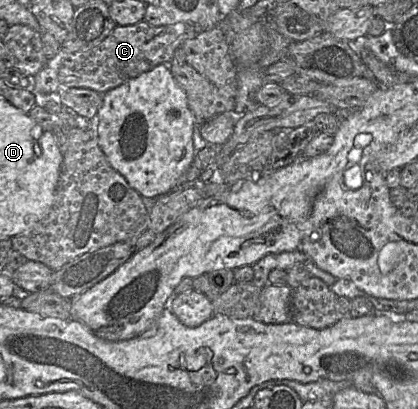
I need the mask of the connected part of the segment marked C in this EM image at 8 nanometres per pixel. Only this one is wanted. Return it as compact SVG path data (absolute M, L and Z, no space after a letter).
M142 20L134 25L116 25L97 46L87 51L69 52L60 49L33 77L34 92L60 93L70 88L88 88L99 93L123 84L159 64L169 64L184 40L197 34L185 24L153 26Z

